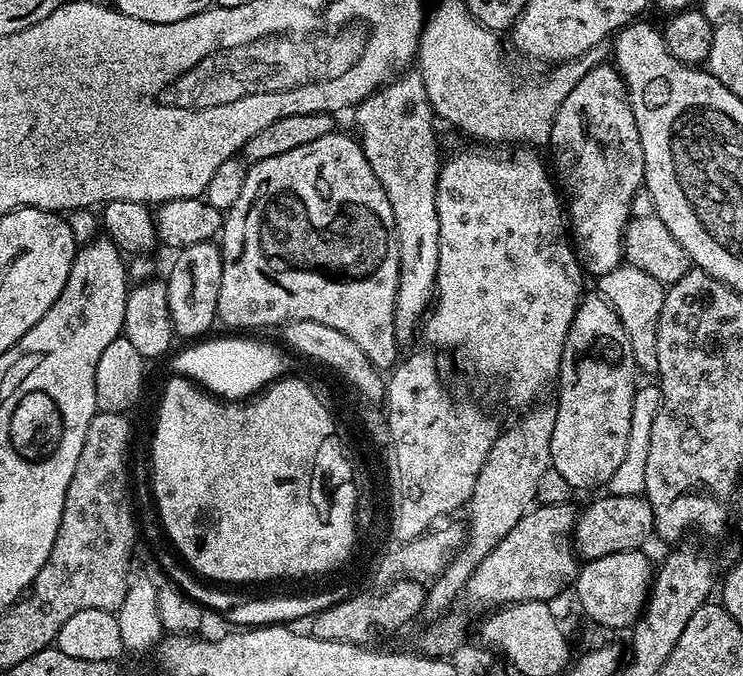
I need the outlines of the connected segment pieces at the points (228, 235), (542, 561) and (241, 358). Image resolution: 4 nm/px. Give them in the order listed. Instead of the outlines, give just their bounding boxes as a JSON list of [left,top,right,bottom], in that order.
[[218,130,398,370],[463,503,578,614],[171,340,288,398]]

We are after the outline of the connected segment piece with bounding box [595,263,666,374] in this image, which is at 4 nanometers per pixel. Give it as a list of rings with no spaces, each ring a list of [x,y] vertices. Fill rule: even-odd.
[[[625,263],[615,268],[610,274],[602,274],[595,281],[595,291],[614,306],[626,334],[630,338],[632,356],[636,359],[636,367],[641,373],[655,373],[658,366],[656,353],[656,323],[662,310],[662,302],[666,291],[665,285],[658,283],[646,270],[638,270],[632,264]]]

